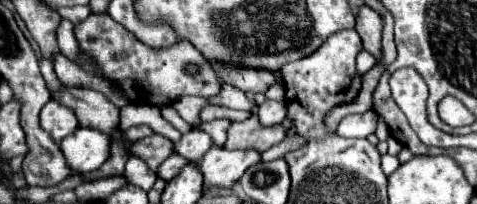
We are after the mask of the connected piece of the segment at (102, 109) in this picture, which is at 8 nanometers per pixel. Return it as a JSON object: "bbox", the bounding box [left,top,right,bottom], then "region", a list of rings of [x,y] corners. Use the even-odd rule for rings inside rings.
{"bbox":[50,87,120,135],"region":[[[60,87],[58,91],[52,91],[50,95],[52,95],[52,99],[70,107],[76,113],[80,125],[84,125],[84,127],[100,129],[106,135],[110,135],[112,129],[118,127],[120,109],[94,89]]]}

